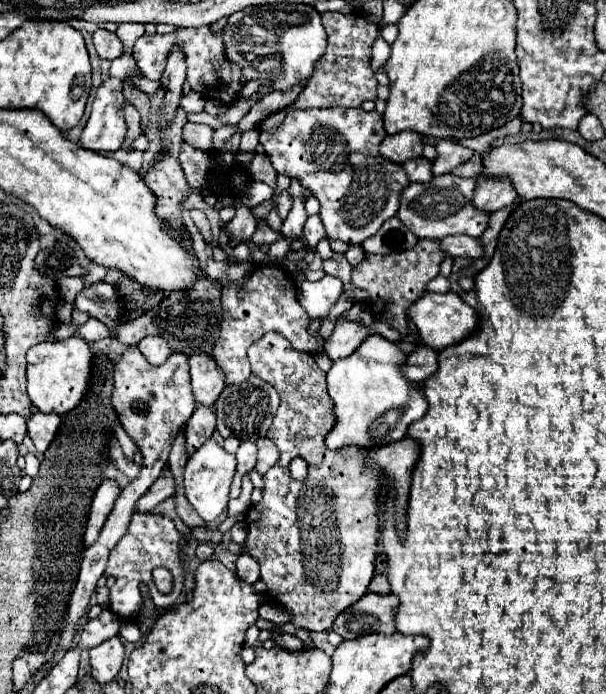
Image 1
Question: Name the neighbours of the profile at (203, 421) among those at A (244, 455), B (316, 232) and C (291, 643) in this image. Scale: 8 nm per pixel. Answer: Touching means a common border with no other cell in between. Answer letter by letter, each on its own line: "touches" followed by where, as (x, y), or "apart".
A: apart
B: apart
C: apart

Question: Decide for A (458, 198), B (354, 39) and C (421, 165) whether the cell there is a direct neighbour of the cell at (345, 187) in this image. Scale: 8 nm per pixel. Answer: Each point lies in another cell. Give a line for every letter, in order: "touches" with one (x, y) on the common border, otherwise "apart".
A: touches (399, 198)
B: touches (325, 107)
C: touches (406, 173)

